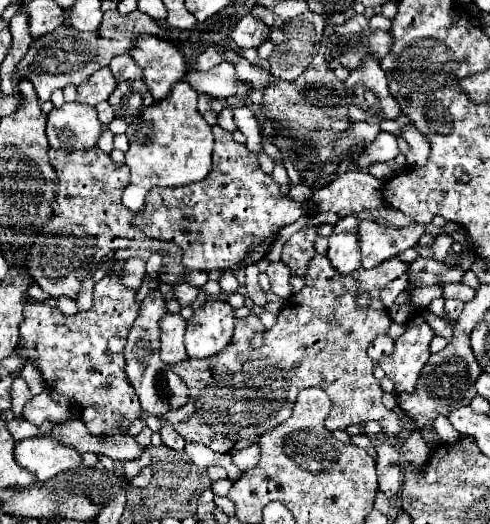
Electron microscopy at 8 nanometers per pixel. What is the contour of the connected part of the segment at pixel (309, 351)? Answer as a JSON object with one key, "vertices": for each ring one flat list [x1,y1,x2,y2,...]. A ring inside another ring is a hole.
{"vertices":[[316,254,310,264,310,270,304,276,306,286,298,294,294,294,286,300,284,308,278,314,278,322,272,328,264,328,262,322,258,320,258,316,254,316,254,314,250,314,244,320,236,318,232,340,222,352,218,352,210,358,202,358,202,360,200,358,186,358,186,360,170,366,188,384,192,394,190,394,190,402,186,406,182,406,182,410,172,410,170,414,164,414,164,420,186,442,198,442,198,444,212,448,214,452,226,454,234,448,234,442,254,440,254,438,262,436,264,432,272,430,274,426,282,424,284,420,288,420,292,416,292,408,294,408,294,400,296,400,298,392,304,388,320,386,328,394,328,398,332,400,332,414,328,414,324,420,324,426,330,432,346,430,352,424,376,420,376,422,380,422,386,436,398,436,404,430,404,424,400,422,398,412,388,410,382,404,384,392,380,388,380,382,372,374,374,362,368,358,366,350,368,350,370,342,378,334,386,334,392,324,384,304,380,302,378,292,388,282,400,278,408,270,408,267,407,263,396,256,380,263,372,270,360,268,352,276,342,276,330,266,330,260,326,256],[358,292,372,294,372,304,368,308,360,308,354,304,354,296],[256,332,264,334,264,344,260,348,252,348,252,344,246,342,246,340,252,340,252,336]]}

